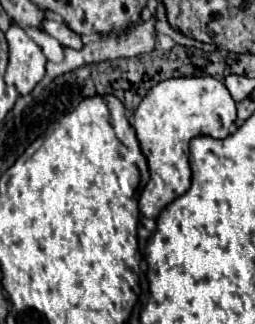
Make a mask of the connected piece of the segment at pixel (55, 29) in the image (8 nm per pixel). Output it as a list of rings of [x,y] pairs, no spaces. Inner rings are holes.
[[[45,18],[45,20],[41,22],[41,30],[43,30],[45,34],[53,36],[61,46],[69,46],[69,48],[75,48],[75,50],[83,46],[81,36],[75,34],[75,32],[71,32],[71,30],[69,30],[63,22],[59,22],[59,20]]]

